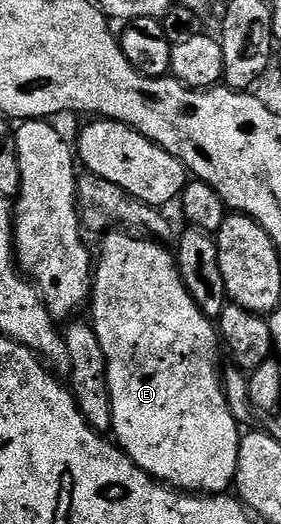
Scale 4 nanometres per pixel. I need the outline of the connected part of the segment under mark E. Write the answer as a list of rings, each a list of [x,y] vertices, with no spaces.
[[[110,230],[101,237],[102,249],[96,252],[96,263],[92,268],[92,305],[94,304],[94,316],[92,323],[96,330],[96,338],[104,346],[106,355],[106,377],[108,378],[108,390],[112,398],[112,429],[113,439],[119,448],[125,452],[127,458],[136,462],[140,470],[144,470],[159,484],[165,484],[179,492],[191,494],[226,494],[231,491],[234,483],[234,475],[238,469],[238,442],[240,439],[240,425],[232,414],[232,410],[226,401],[224,380],[218,376],[218,344],[220,348],[220,333],[215,321],[205,316],[192,302],[192,296],[182,281],[182,275],[178,273],[178,262],[173,251],[166,249],[165,243],[143,238],[138,234],[131,234],[125,230]]]

